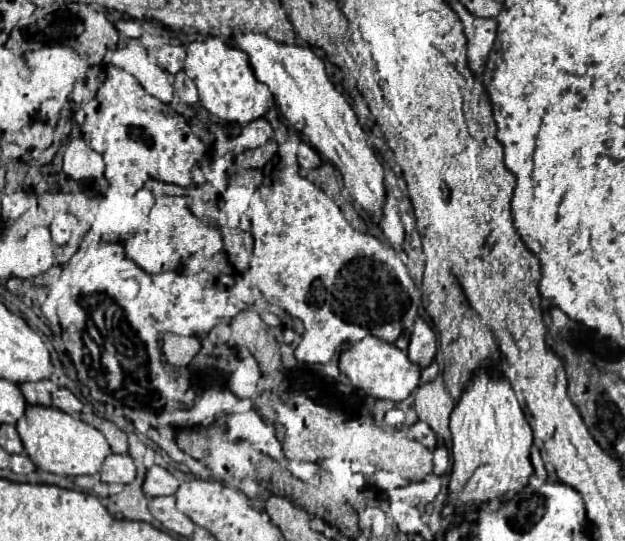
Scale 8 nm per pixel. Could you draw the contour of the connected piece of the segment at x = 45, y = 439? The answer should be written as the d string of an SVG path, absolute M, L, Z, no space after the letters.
M28 406L16 430L24 442L28 458L44 472L60 476L92 476L100 472L106 454L110 454L110 444L100 430L56 408Z

